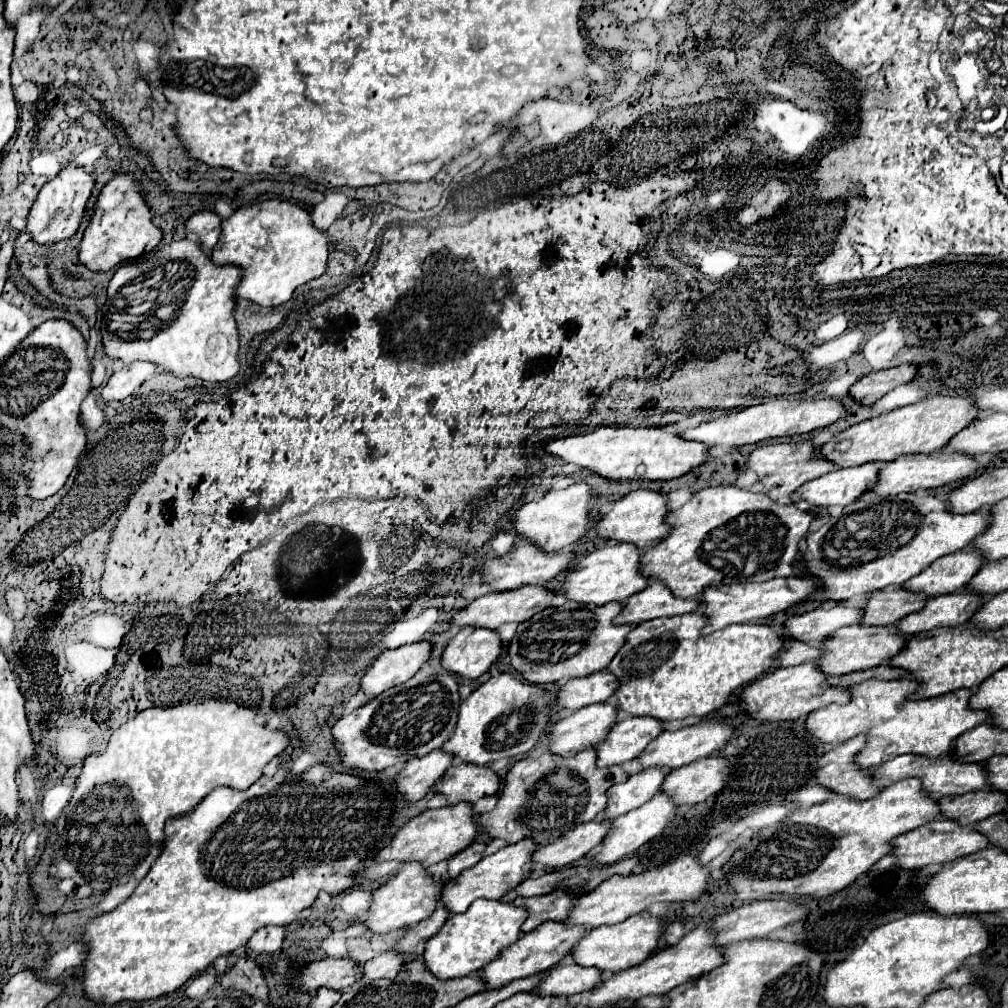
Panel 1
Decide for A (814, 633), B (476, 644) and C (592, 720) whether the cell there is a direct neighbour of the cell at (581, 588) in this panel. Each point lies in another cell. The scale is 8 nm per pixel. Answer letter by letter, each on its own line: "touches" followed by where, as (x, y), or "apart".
A: apart
B: apart
C: apart

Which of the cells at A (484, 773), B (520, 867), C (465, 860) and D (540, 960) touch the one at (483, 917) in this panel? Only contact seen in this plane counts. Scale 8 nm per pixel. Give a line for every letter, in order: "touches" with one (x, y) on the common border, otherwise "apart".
A: apart
B: touches (475, 901)
C: apart
D: touches (498, 954)

